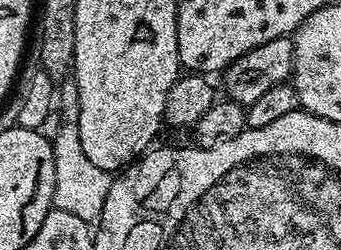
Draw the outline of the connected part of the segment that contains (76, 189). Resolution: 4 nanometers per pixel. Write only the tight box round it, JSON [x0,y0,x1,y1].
[40,81,112,224]

